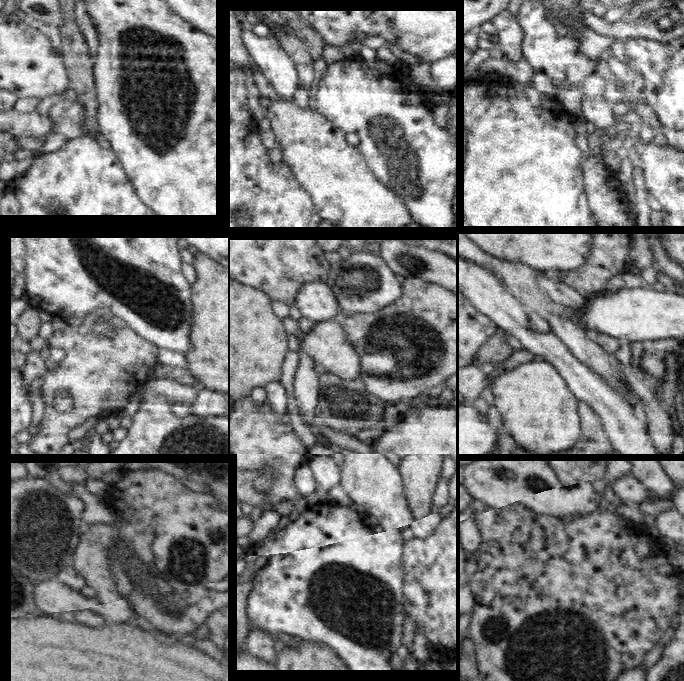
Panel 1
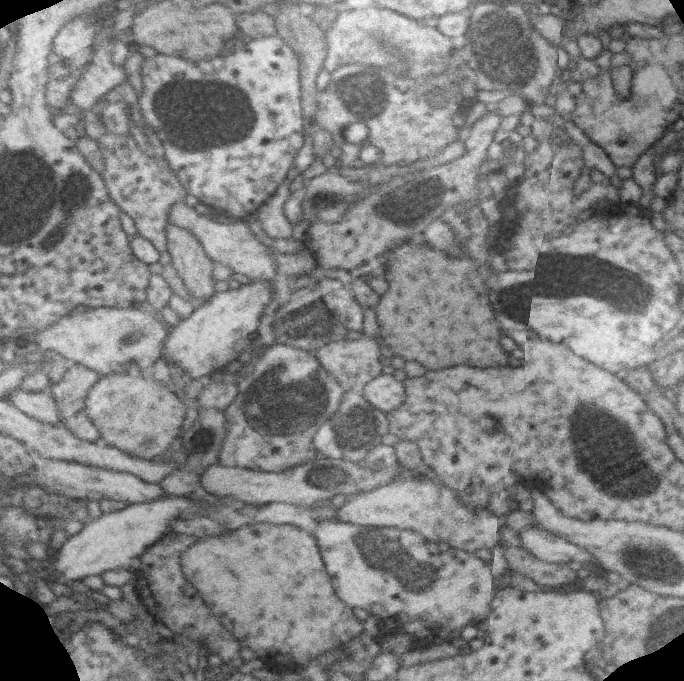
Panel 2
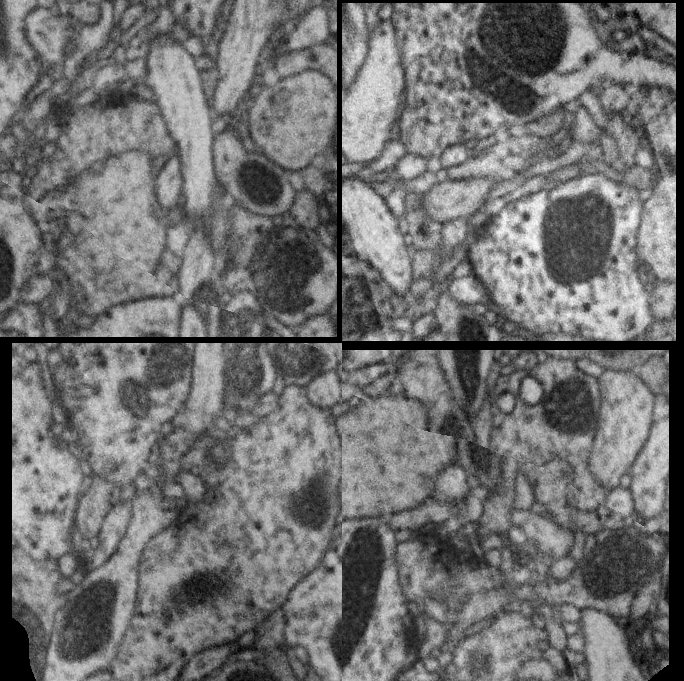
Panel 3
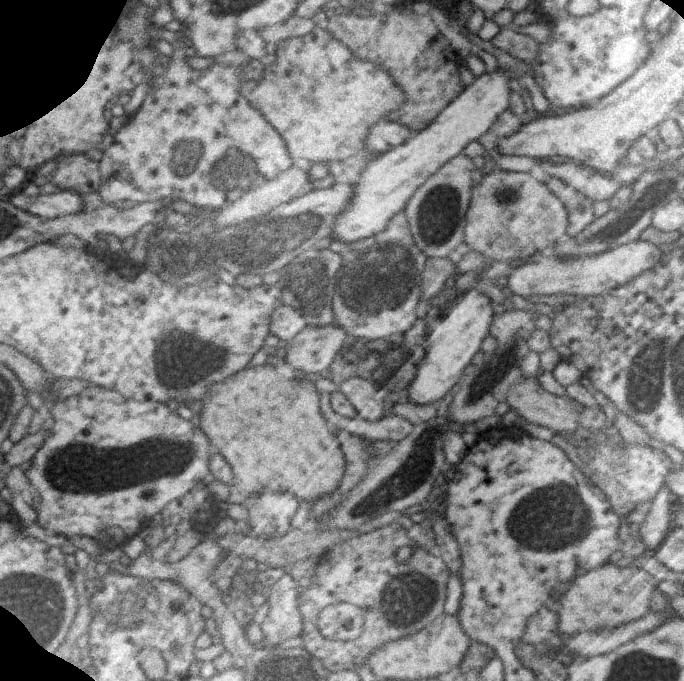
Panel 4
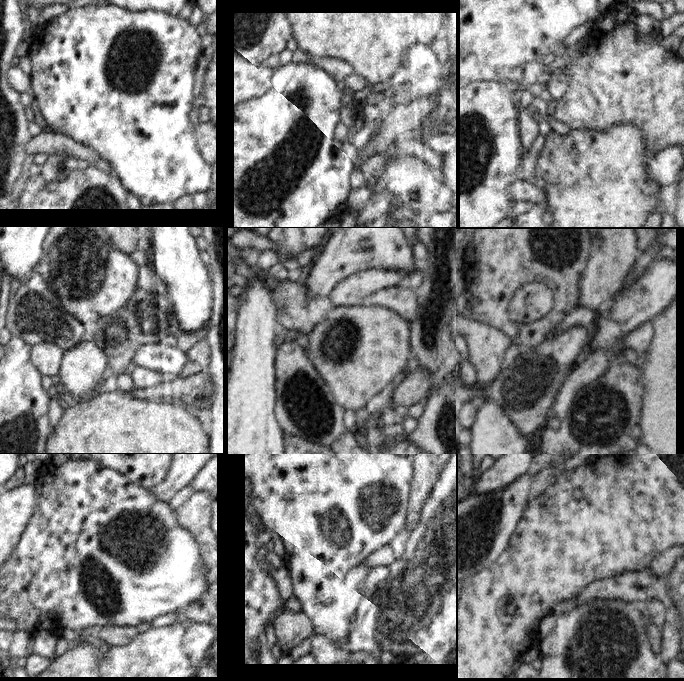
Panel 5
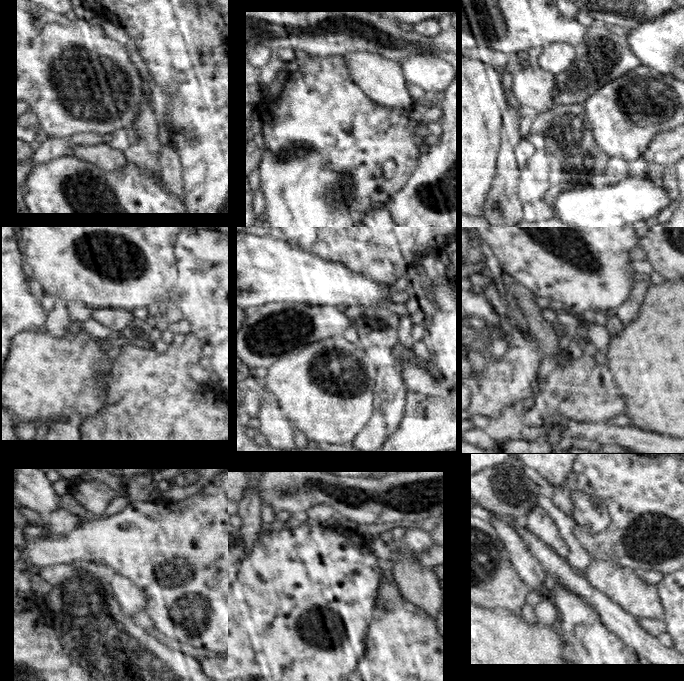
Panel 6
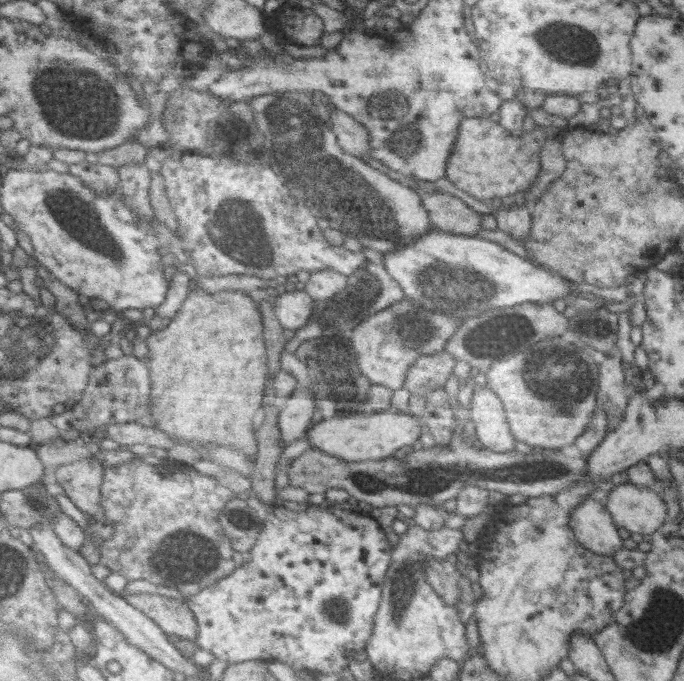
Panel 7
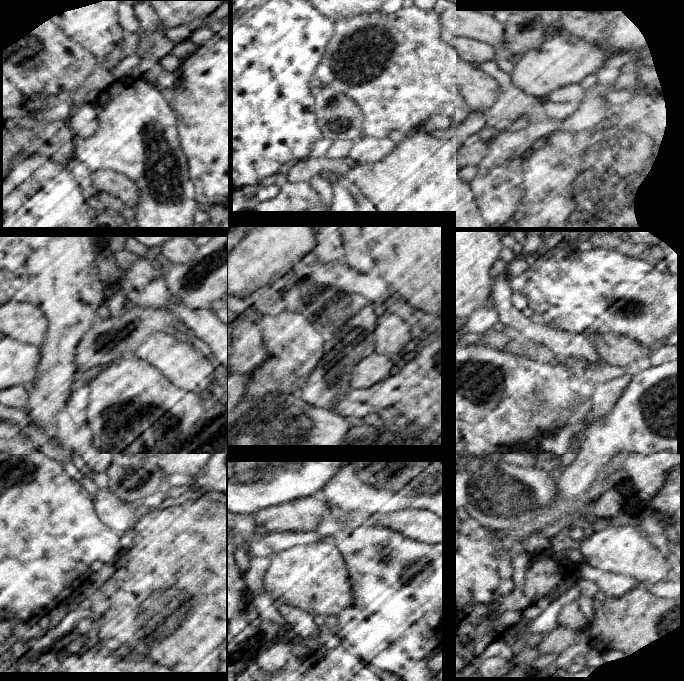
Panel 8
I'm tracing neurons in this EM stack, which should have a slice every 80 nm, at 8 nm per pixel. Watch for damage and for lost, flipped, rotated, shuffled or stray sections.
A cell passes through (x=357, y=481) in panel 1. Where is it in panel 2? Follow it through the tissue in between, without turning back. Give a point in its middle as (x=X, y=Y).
(x=233, y=243)

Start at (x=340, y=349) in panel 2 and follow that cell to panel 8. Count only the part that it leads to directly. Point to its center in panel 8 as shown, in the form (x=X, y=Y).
(x=391, y=333)

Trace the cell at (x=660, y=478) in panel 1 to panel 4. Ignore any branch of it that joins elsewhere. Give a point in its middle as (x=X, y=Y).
(x=596, y=187)

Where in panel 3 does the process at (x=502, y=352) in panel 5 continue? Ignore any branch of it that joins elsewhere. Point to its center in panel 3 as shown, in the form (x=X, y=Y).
(x=555, y=540)

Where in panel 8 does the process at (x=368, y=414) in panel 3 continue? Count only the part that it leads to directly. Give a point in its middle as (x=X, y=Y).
(x=435, y=195)

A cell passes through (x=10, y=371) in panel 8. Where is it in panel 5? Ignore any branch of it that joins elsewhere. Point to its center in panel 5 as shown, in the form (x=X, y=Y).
(x=2, y=462)

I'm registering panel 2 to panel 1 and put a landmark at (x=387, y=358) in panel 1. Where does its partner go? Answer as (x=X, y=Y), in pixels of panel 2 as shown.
(x=292, y=382)

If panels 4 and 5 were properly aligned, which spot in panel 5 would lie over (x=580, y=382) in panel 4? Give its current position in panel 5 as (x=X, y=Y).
(x=60, y=640)

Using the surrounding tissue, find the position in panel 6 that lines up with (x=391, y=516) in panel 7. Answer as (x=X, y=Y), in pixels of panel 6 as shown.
(x=377, y=533)

